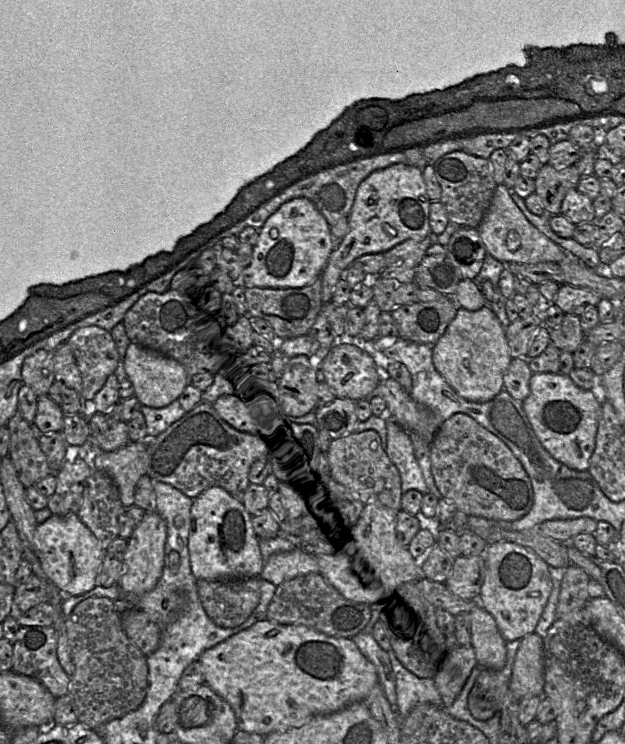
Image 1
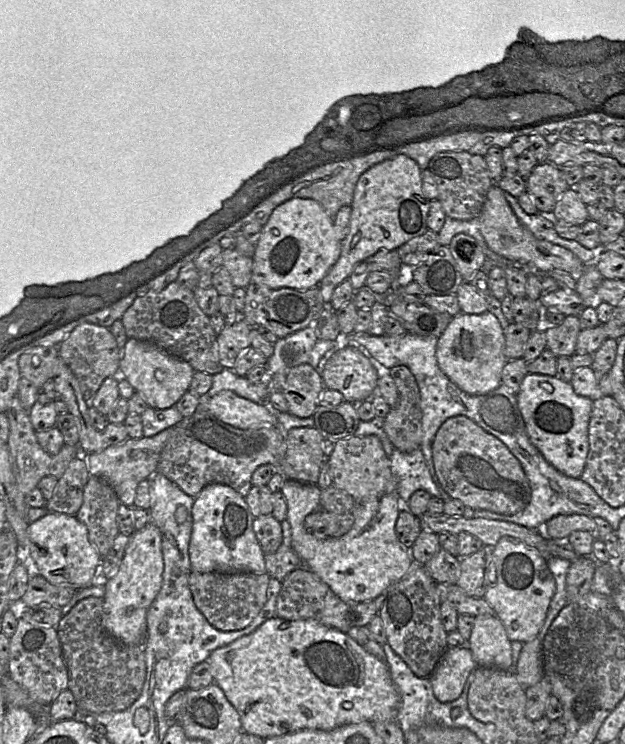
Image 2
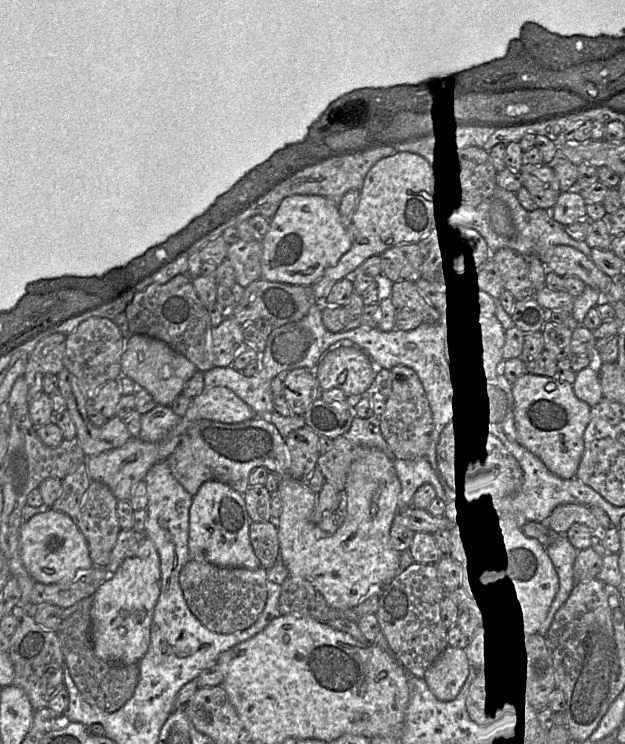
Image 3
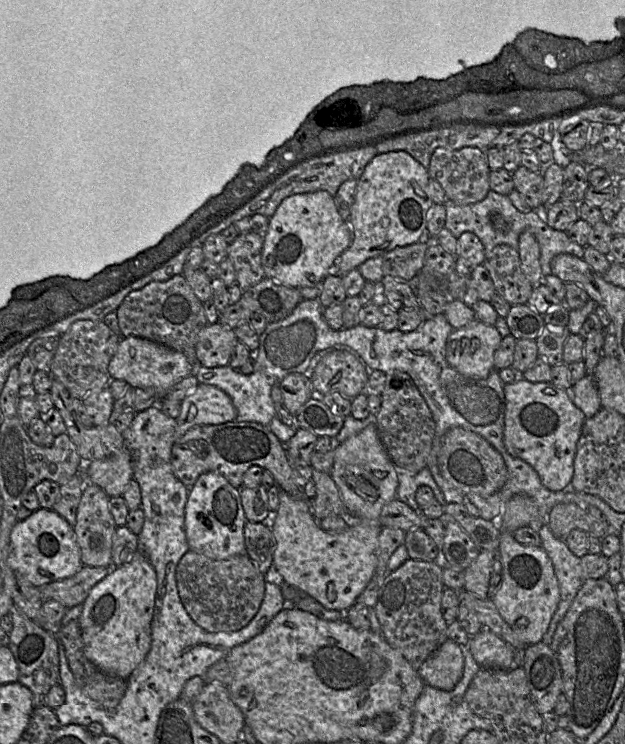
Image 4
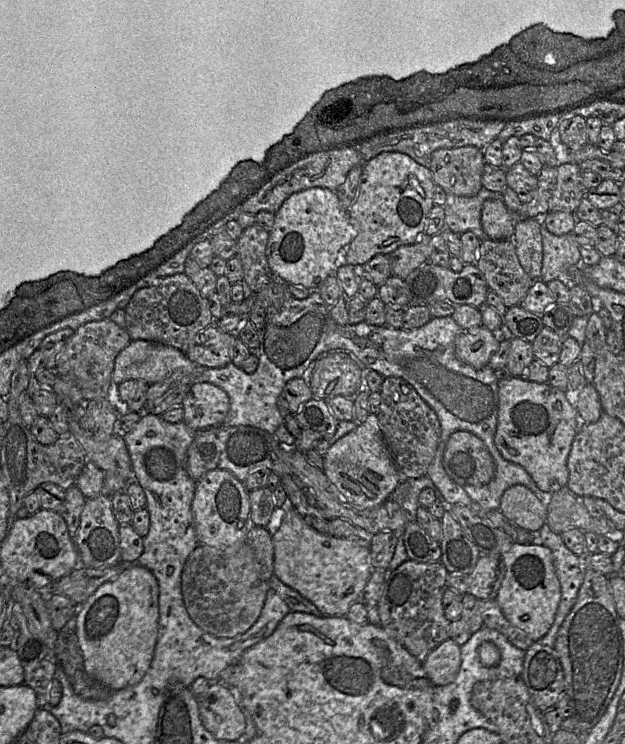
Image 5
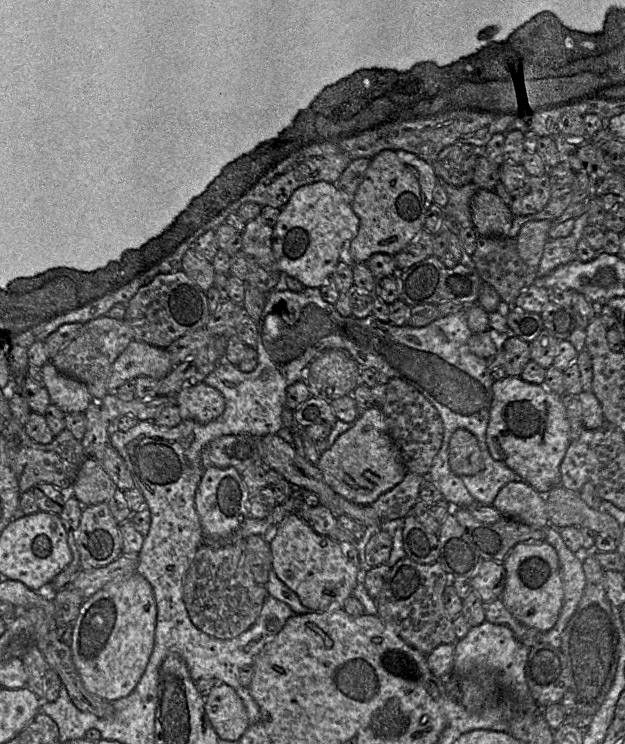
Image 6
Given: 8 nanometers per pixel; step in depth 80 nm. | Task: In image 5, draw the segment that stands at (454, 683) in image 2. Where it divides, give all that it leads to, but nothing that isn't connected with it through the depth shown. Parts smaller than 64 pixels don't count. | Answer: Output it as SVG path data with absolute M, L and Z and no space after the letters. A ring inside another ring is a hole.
M447 639L433 649L423 662L423 668L434 686L452 683L461 666L460 646Z

